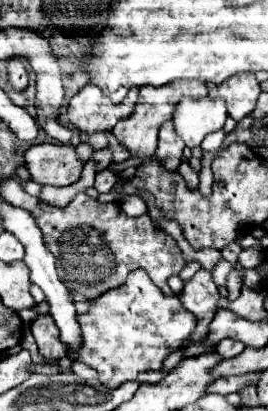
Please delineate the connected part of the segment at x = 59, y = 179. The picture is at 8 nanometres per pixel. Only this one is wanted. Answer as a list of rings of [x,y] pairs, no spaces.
[[[31,145],[25,153],[25,165],[33,181],[41,185],[71,185],[79,181],[83,161],[77,159],[77,151],[71,145]]]

